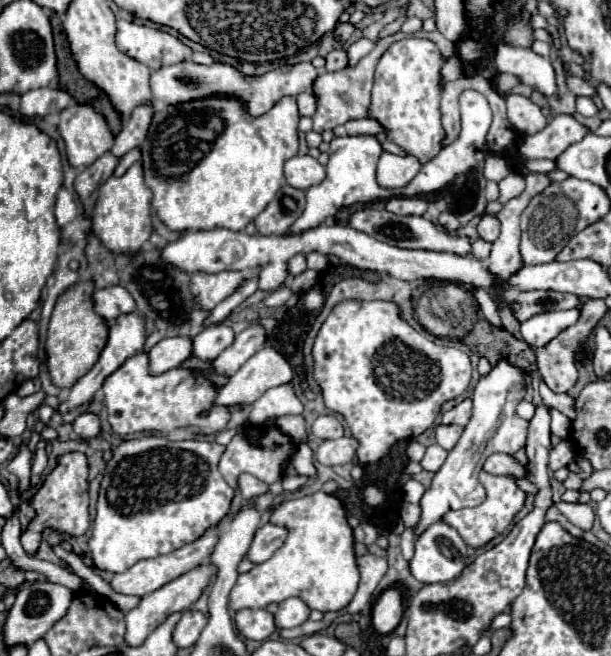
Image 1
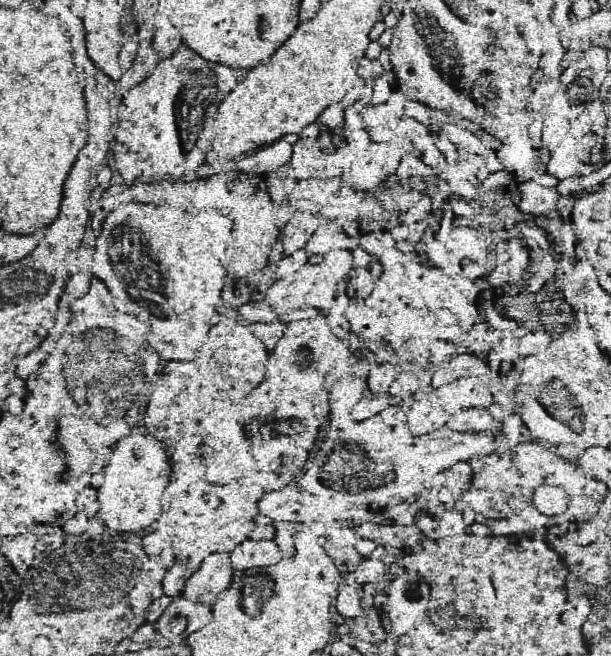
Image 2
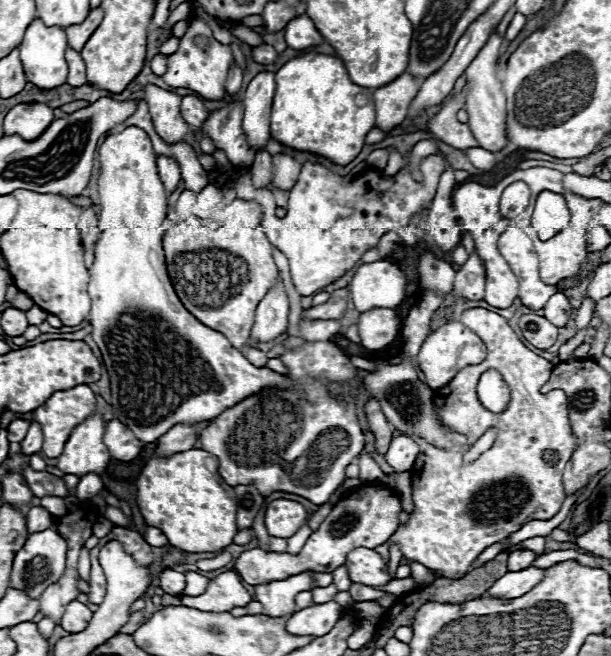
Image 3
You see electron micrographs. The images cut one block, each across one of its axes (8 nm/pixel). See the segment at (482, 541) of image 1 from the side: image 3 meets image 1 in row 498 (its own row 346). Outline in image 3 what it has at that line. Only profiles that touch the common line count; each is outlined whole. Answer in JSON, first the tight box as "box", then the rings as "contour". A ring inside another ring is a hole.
{"box":[388,308,574,580],"contour":[[[472,308],[472,310],[462,312],[460,322],[462,322],[466,328],[470,328],[476,336],[480,336],[480,340],[486,344],[486,358],[484,358],[480,364],[474,364],[474,366],[466,366],[466,368],[462,368],[462,370],[460,370],[460,372],[458,372],[458,374],[456,374],[446,386],[434,390],[434,408],[436,408],[436,412],[438,412],[438,420],[442,420],[442,424],[446,424],[446,428],[450,428],[452,432],[468,434],[468,442],[462,446],[462,450],[458,450],[458,448],[438,448],[438,446],[432,446],[430,442],[426,442],[426,440],[422,440],[422,438],[418,438],[418,436],[412,436],[412,440],[416,440],[418,446],[420,446],[418,458],[416,458],[414,468],[412,468],[414,510],[412,510],[412,514],[408,516],[408,522],[406,522],[406,524],[400,524],[398,530],[388,538],[388,546],[392,546],[392,544],[398,544],[398,546],[400,546],[400,552],[402,552],[402,558],[406,560],[406,564],[420,562],[420,564],[424,564],[426,568],[440,572],[442,578],[452,578],[452,580],[454,580],[454,578],[462,578],[462,576],[466,576],[466,574],[468,574],[468,568],[474,564],[474,560],[476,560],[476,558],[478,558],[478,556],[480,556],[490,544],[494,544],[494,542],[498,542],[498,540],[502,540],[502,538],[508,538],[510,534],[514,534],[516,530],[520,530],[520,528],[522,528],[526,522],[530,522],[530,520],[548,520],[548,518],[552,518],[552,516],[560,510],[562,500],[566,498],[566,492],[562,490],[562,454],[560,454],[560,452],[552,452],[552,454],[546,456],[546,444],[562,444],[562,436],[574,436],[572,430],[570,430],[570,422],[568,422],[566,394],[562,394],[562,392],[558,392],[558,394],[542,394],[542,392],[540,392],[540,386],[550,378],[550,372],[552,372],[554,364],[548,362],[548,360],[544,360],[544,358],[540,358],[540,356],[536,356],[534,352],[530,352],[530,350],[522,344],[522,340],[516,336],[516,332],[508,326],[506,318],[502,318],[502,316],[494,314],[494,312],[488,312],[488,310],[484,310],[484,308]],[[486,370],[498,370],[500,376],[502,376],[502,380],[504,380],[504,382],[508,384],[508,388],[510,388],[510,402],[508,402],[506,410],[500,412],[500,414],[494,414],[494,412],[490,412],[488,408],[484,408],[482,402],[480,402],[478,396],[476,396],[476,384],[478,384],[480,376],[482,376]],[[490,428],[496,428],[496,440],[494,440],[492,448],[486,450],[486,452],[482,452],[474,462],[464,464],[464,462],[462,462],[464,454],[466,454],[466,452],[470,450],[470,446],[472,446],[472,444],[474,444],[474,442],[476,442],[486,430],[490,430]]]}

